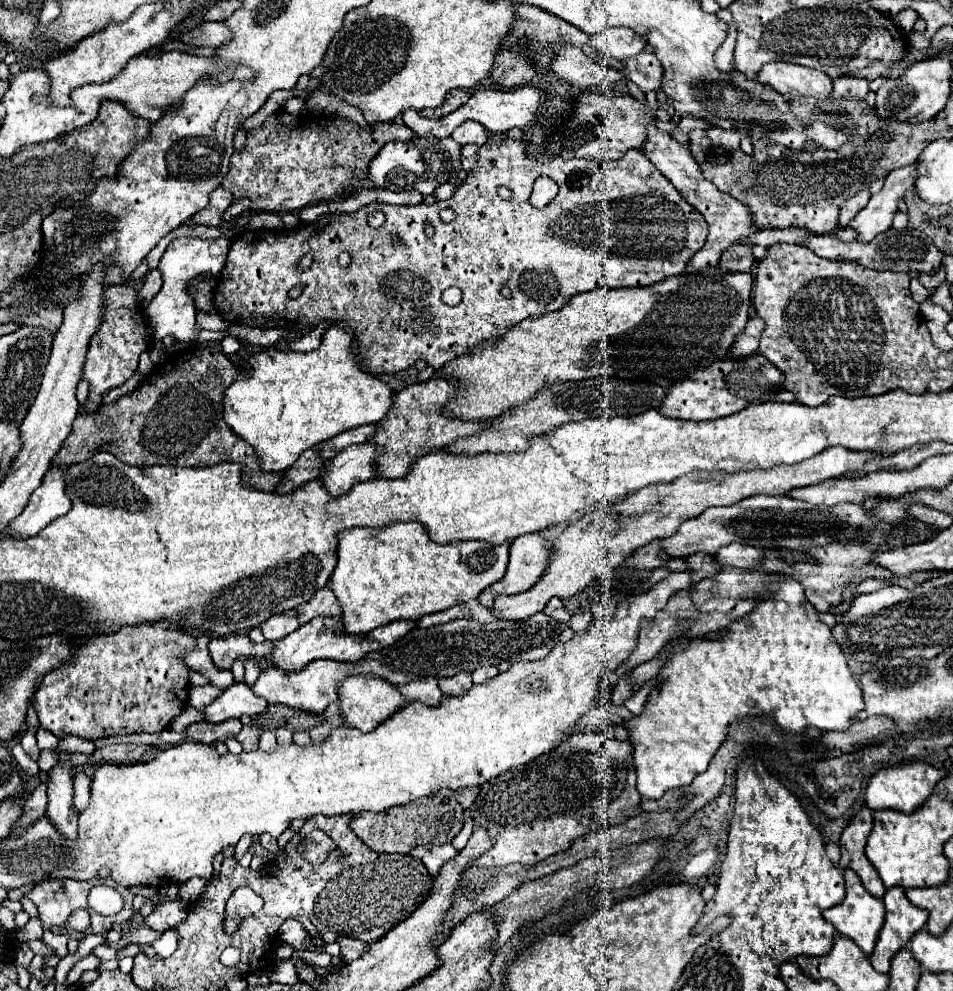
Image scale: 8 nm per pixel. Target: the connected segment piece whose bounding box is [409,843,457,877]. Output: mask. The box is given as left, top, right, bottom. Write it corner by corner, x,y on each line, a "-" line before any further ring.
451,843
447,845
421,845
421,847
413,847
413,851
409,851
411,857
423,861
423,865
429,869
429,875
437,877
439,869
457,855
455,847

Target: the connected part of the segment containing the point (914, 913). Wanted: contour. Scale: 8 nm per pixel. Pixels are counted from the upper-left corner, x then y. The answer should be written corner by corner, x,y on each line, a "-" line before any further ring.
903,887
887,889
887,893
883,895
883,903
887,913
875,943
875,951
871,953
871,965
879,973
889,973
893,955
909,943
913,933
925,927
929,911
913,907
905,897

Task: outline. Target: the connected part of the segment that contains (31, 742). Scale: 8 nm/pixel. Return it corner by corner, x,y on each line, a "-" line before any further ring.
27,731
27,733
23,733
23,737
21,737
21,747
23,747
23,751
25,751
33,761
37,761
37,757
39,757
39,749
37,749
35,731

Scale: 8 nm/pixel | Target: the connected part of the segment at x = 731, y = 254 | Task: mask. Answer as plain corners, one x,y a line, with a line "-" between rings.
733,245
729,251
723,251
719,265
727,271
749,271
753,267
755,259
751,255
749,245

